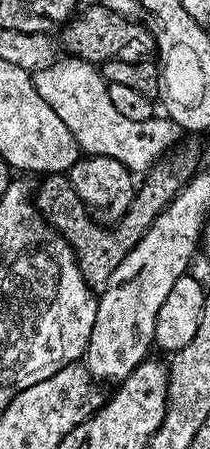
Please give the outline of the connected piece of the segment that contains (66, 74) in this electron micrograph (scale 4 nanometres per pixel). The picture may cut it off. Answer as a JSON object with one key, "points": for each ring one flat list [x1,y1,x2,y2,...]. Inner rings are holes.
{"points":[[70,56,66,60,57,60,35,71,32,83,34,88,38,88,38,96,42,96,42,100,46,100,46,104,58,112,62,124,70,128,85,155,110,156,131,170,133,175,143,176,181,141,180,127,167,116,153,116,150,120,130,120,122,116,110,101,108,83,104,81,103,73,93,63,83,62,81,58]]}

